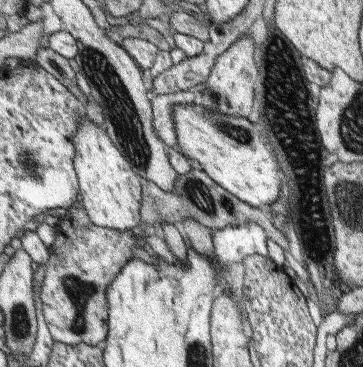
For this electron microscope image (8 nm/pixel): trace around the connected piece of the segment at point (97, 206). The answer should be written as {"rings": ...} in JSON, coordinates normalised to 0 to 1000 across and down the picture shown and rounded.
{"rings":[[[234,316],[220,335],[204,392],[215,401],[209,455],[226,499],[223,531],[248,594],[278,619],[333,629],[377,619],[383,559],[391,559],[383,477],[361,460],[333,409],[306,384],[303,357],[289,341],[270,338]]]}

